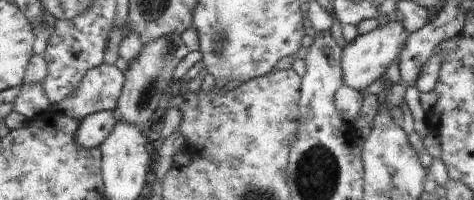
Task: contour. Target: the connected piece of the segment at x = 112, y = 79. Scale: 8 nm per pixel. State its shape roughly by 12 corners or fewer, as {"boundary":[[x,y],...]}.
{"boundary":[[113,64],[86,73],[50,110],[77,121],[117,112],[125,83]]}

